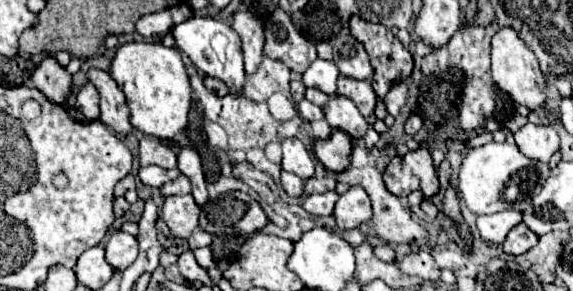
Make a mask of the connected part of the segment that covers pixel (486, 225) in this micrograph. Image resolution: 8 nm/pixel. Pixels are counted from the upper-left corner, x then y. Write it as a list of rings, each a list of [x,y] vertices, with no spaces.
[[[510,207],[510,211],[498,211],[492,215],[478,217],[478,229],[482,239],[490,243],[498,243],[498,245],[506,239],[508,231],[516,227],[518,223],[522,223],[522,213],[514,207]]]

